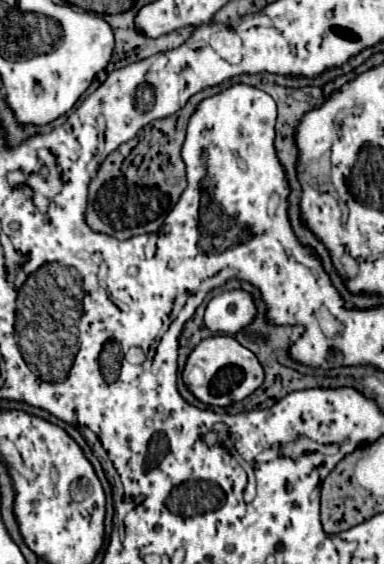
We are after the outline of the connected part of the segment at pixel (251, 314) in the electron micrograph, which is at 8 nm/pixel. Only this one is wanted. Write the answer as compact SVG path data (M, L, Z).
M234 289L212 297L204 313L204 323L216 333L234 335L254 323L256 317L258 307L254 297L244 289Z

